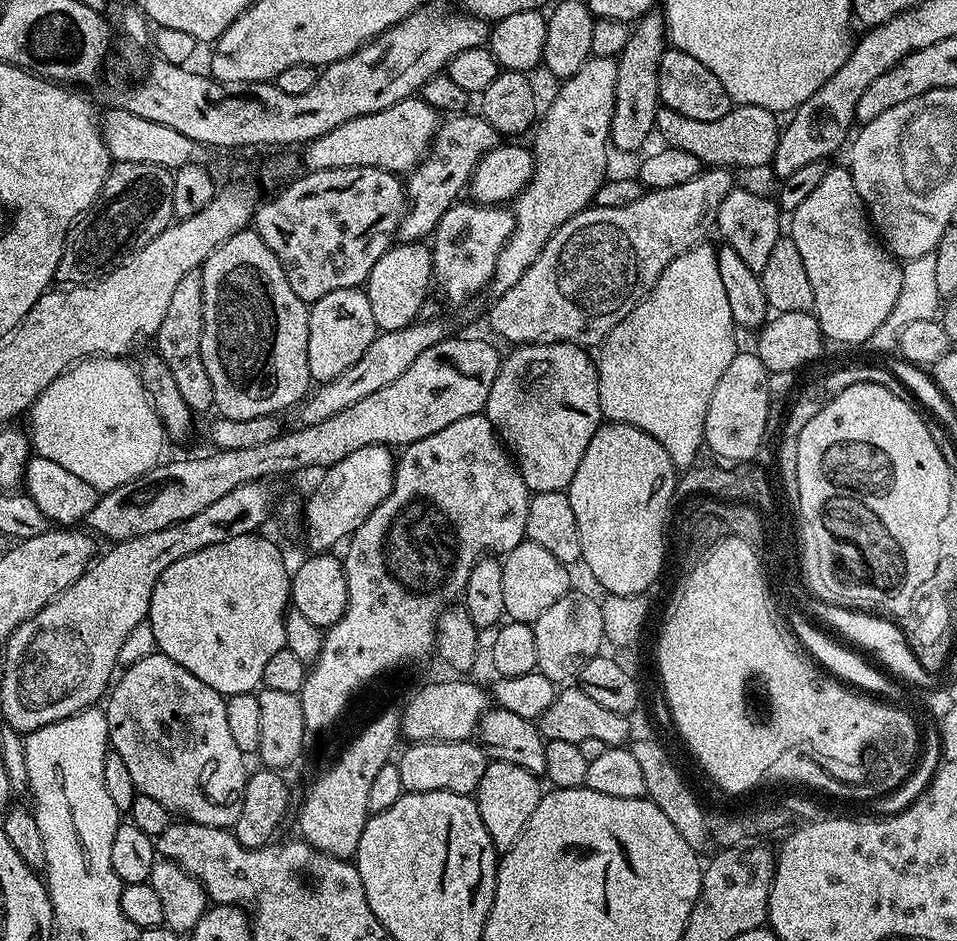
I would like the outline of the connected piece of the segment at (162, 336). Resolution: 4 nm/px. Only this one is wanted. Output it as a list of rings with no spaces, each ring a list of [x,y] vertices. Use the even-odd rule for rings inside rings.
[[[200,268],[190,270],[178,282],[178,287],[170,293],[170,302],[166,306],[166,315],[162,326],[158,326],[154,337],[155,355],[166,362],[170,374],[174,374],[182,398],[190,405],[193,413],[212,412],[215,409],[214,386],[210,386],[210,374],[202,366],[202,326],[204,325],[204,303],[202,302],[202,274]]]

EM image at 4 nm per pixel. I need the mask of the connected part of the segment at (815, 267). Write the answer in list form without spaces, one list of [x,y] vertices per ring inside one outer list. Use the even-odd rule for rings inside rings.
[[[829,167],[824,173],[822,182],[818,182],[818,187],[802,201],[802,206],[798,206],[798,210],[790,213],[790,220],[792,220],[790,238],[794,242],[794,246],[798,246],[798,254],[802,254],[802,262],[806,265],[806,274],[810,278],[810,286],[814,286],[814,315],[816,321],[820,324],[820,335],[824,337],[825,341],[831,343],[833,340],[836,344],[865,343],[867,345],[875,332],[879,331],[882,324],[886,322],[886,314],[890,314],[890,310],[894,310],[894,302],[898,302],[898,290],[902,290],[902,274],[904,270],[898,263],[897,257],[893,256],[878,239],[877,233],[870,223],[868,209],[864,207],[864,200],[860,197],[858,190],[854,186],[854,178],[851,171],[847,167]]]

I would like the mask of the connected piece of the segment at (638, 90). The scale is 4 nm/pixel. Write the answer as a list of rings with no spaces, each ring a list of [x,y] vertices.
[[[653,10],[647,12],[645,16],[641,16],[639,20],[635,21],[631,25],[628,41],[623,50],[621,50],[619,56],[615,57],[616,61],[616,81],[614,82],[614,114],[612,115],[612,121],[610,122],[610,134],[608,135],[611,147],[616,148],[620,152],[636,152],[644,143],[648,140],[648,135],[653,135],[656,126],[656,115],[658,110],[662,107],[660,102],[660,95],[658,94],[658,66],[662,62],[662,54],[666,50],[666,41],[668,40],[668,30],[664,27],[664,13],[660,10]]]

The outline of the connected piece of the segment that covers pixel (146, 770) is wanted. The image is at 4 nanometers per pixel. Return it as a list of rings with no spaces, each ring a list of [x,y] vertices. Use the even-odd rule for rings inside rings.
[[[158,650],[150,654],[150,658],[142,658],[142,662],[123,669],[111,685],[107,700],[108,743],[111,751],[126,762],[137,793],[150,794],[150,798],[162,802],[169,813],[176,815],[177,812],[180,815],[177,817],[194,824],[231,829],[238,822],[250,772],[244,769],[245,753],[238,750],[230,734],[225,697],[206,686],[206,682],[198,682],[190,670],[178,666],[178,662]]]

